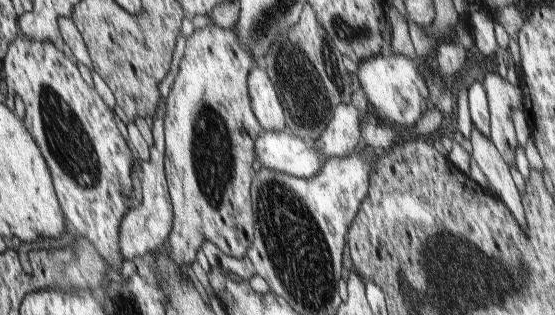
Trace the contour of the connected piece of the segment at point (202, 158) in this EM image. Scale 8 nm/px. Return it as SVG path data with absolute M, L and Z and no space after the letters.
M211 24L209 28L194 29L194 34L190 38L186 38L184 56L182 56L182 62L180 62L180 68L178 68L178 76L174 80L174 85L170 88L170 94L166 96L163 116L164 136L166 138L164 164L168 168L170 189L172 191L170 196L174 208L174 224L172 224L172 230L170 230L170 236L168 236L164 250L174 262L183 264L186 267L198 260L198 252L202 252L204 240L216 244L224 254L238 259L246 257L248 248L254 244L255 216L253 206L250 206L250 172L252 172L252 164L254 164L254 158L257 155L257 152L254 152L254 142L257 142L256 136L260 134L260 130L263 130L263 128L260 128L260 124L258 124L258 120L256 120L256 116L252 112L250 98L248 98L247 78L250 70L257 64L257 62L254 62L254 56L242 46L242 41L235 28L228 30L228 28L220 28L216 24Z

